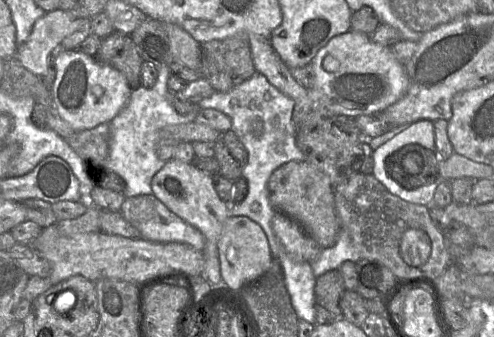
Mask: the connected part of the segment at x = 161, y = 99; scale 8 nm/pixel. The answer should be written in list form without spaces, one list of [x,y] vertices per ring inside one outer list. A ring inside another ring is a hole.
[[[162,65],[161,67],[159,67],[157,69],[158,69],[158,76],[157,76],[156,83],[154,84],[154,86],[151,87],[151,88],[146,88],[146,87],[140,85],[138,88],[132,89],[132,92],[130,94],[130,97],[129,97],[127,104],[108,123],[109,124],[109,132],[110,132],[109,152],[108,152],[108,157],[106,159],[106,166],[105,167],[106,167],[107,170],[114,172],[121,179],[124,180],[125,188],[124,188],[124,191],[123,191],[123,195],[125,196],[125,198],[131,198],[131,197],[135,197],[135,196],[139,196],[139,195],[146,195],[146,194],[150,195],[150,194],[152,194],[151,180],[152,180],[153,176],[165,165],[165,161],[161,160],[157,155],[157,148],[158,148],[159,141],[160,140],[167,140],[167,139],[160,139],[160,130],[162,128],[166,127],[166,126],[169,126],[169,125],[186,124],[186,123],[193,122],[193,121],[195,121],[197,114],[201,110],[197,105],[197,106],[193,107],[193,110],[190,113],[188,113],[186,115],[179,114],[175,110],[175,108],[173,107],[173,105],[171,104],[170,99],[169,99],[169,90],[167,88],[167,81],[168,81],[169,76],[171,75],[170,66],[169,65]]]

